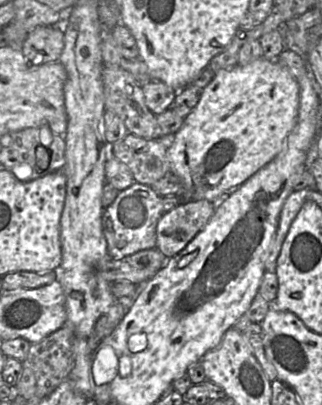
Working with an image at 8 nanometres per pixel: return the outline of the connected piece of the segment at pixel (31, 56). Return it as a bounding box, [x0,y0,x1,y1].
[22,24,64,66]

